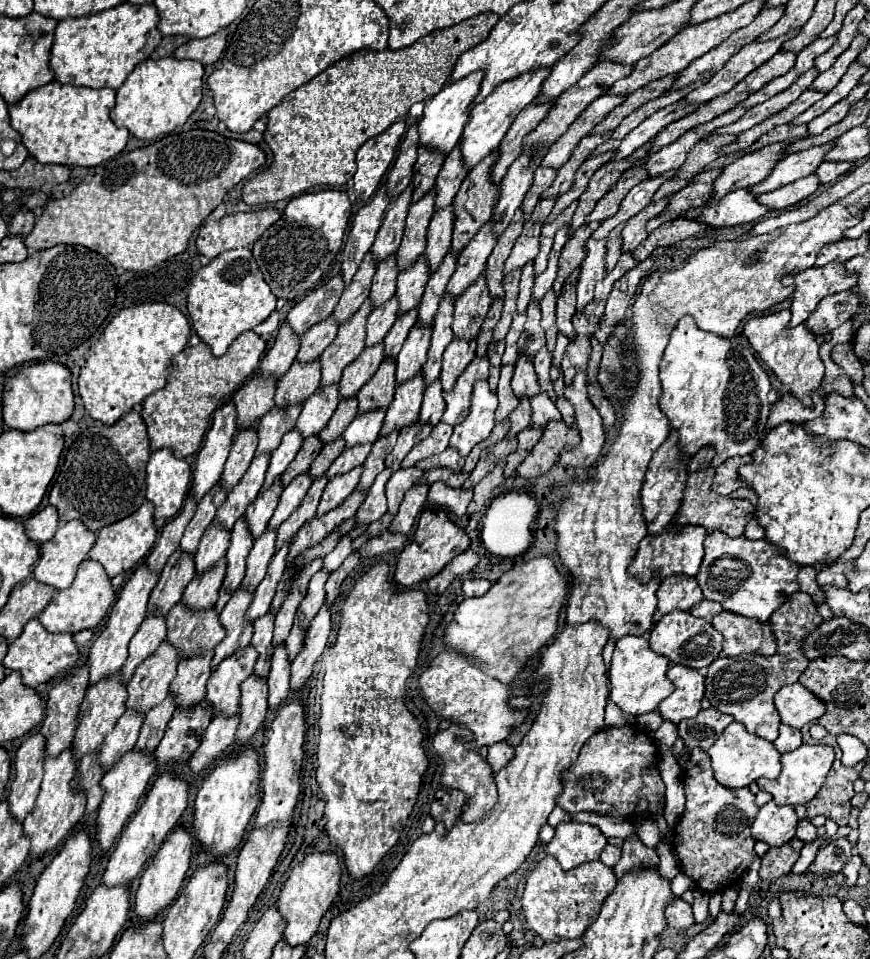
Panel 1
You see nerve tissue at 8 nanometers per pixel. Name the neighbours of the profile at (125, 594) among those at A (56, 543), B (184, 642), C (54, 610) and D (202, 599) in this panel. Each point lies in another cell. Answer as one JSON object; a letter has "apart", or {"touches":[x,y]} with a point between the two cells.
{"A":"apart","B":"apart","C":{"touches":[112,603]},"D":"apart"}

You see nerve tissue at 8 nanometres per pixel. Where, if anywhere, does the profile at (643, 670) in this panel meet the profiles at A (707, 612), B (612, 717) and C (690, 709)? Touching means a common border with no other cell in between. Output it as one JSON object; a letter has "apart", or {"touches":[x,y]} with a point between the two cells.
{"A":"apart","B":{"touches":[620,707]},"C":{"touches":[672,686]}}

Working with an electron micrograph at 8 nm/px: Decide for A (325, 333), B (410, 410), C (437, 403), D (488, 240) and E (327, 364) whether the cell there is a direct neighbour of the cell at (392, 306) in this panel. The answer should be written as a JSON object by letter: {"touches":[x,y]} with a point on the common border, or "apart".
{"A":"apart","B":"apart","C":"apart","D":"apart","E":{"touches":[365,326]}}

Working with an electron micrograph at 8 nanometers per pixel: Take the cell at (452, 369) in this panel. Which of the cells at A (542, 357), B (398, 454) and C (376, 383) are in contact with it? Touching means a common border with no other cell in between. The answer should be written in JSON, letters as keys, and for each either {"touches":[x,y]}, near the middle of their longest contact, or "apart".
{"A":"apart","B":"apart","C":"apart"}

